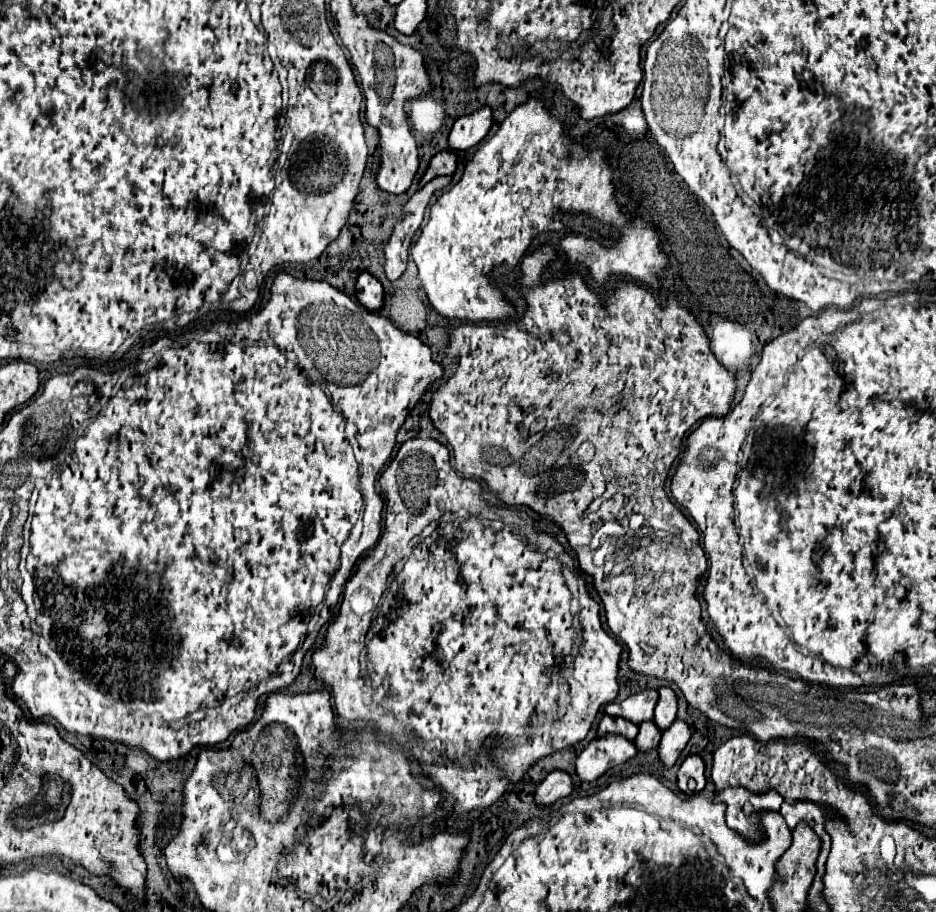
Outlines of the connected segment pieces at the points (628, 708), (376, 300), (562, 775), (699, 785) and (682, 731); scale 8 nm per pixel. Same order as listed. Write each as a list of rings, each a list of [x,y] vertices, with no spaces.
[[[645,688],[645,690],[631,694],[623,702],[611,702],[605,708],[605,712],[611,716],[621,716],[621,718],[627,718],[635,724],[641,724],[641,722],[653,718],[653,710],[655,710],[657,700],[659,700],[659,692],[655,688]]]
[[[369,272],[361,274],[357,280],[357,298],[367,310],[381,310],[383,308],[383,286],[381,282],[371,276]]]
[[[553,770],[539,784],[535,802],[549,806],[549,804],[553,804],[559,798],[569,796],[573,792],[573,788],[575,788],[575,784],[573,784],[573,778],[571,778],[569,772],[565,772],[565,770]]]
[[[691,754],[685,758],[685,762],[679,768],[677,774],[677,786],[685,794],[697,794],[705,786],[705,764],[699,754]]]
[[[679,718],[663,732],[663,738],[659,742],[659,756],[665,766],[673,766],[677,762],[689,738],[691,738],[691,726]]]

